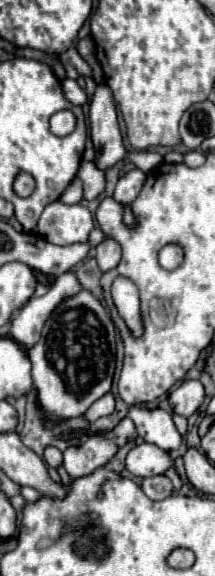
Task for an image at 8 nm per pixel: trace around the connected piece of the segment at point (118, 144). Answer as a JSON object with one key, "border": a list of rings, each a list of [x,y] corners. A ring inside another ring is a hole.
{"border":[[[99,83],[89,109],[89,123],[91,123],[91,139],[97,151],[97,167],[107,169],[121,161],[127,151],[123,147],[123,137],[117,123],[117,107],[113,101],[113,93],[107,83]]]}

